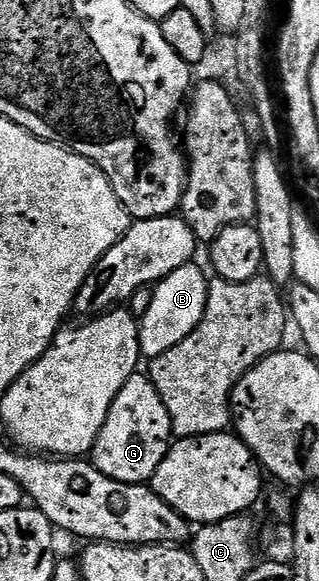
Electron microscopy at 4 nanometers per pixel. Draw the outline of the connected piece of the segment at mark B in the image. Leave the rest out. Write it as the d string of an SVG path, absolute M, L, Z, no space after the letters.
M196 265L181 266L154 286L153 304L139 321L139 351L144 358L165 355L169 347L177 347L177 343L181 343L181 339L188 337L197 323L201 323L201 315L205 315L209 277Z

